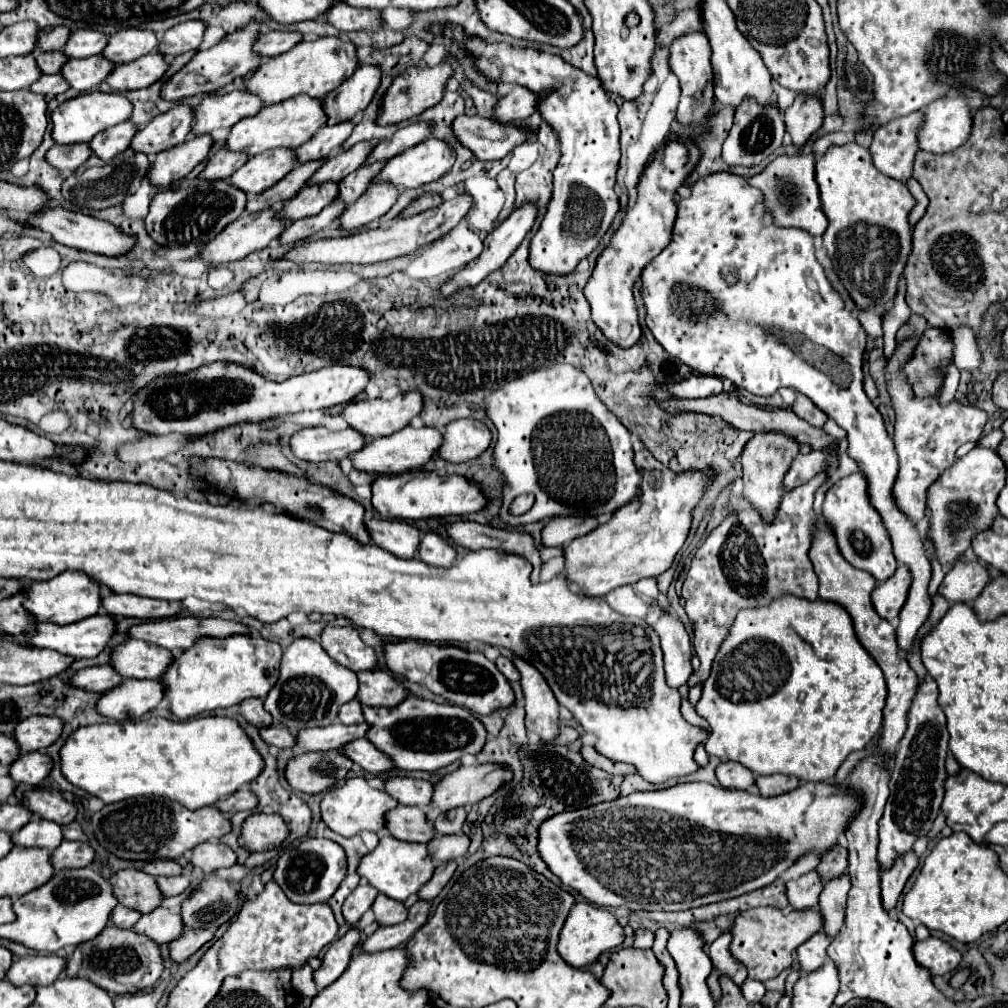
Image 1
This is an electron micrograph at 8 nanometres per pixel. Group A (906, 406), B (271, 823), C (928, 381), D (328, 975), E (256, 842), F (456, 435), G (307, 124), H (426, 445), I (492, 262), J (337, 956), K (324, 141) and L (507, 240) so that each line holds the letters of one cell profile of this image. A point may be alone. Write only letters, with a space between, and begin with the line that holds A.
A
B E
C
D J
F
G
H
I L
K

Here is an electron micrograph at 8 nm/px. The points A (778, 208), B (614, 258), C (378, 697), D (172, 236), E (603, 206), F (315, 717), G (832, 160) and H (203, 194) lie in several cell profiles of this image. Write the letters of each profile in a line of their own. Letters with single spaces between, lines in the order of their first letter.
A
B
C
D H
E
F
G

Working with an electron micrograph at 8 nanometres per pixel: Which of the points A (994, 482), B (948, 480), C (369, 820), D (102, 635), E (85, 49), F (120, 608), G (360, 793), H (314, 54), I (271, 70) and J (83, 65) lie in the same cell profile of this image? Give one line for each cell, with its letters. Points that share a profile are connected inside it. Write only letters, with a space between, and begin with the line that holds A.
A B
C G
D
E
F
H I
J

